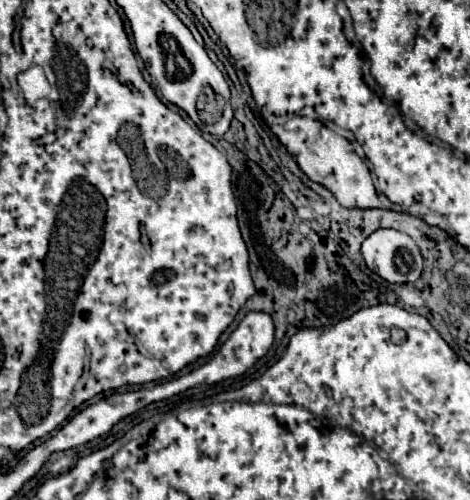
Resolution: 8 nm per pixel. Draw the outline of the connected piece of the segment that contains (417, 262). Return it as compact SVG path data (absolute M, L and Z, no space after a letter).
M379 228L361 246L365 264L387 282L413 282L421 276L423 258L415 240L393 228Z

